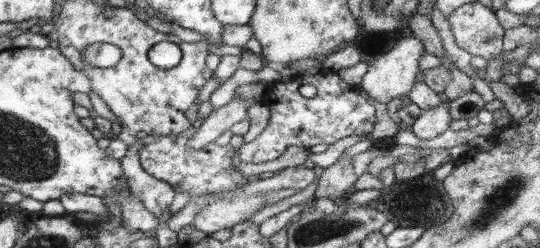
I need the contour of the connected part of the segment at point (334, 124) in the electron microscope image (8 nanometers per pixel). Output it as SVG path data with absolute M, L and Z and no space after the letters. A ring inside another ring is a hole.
M319 71L314 75L299 75L291 81L271 84L262 105L268 106L270 118L264 131L249 143L240 147L243 164L266 163L278 159L290 145L311 148L318 143L332 145L338 139L349 135L362 135L371 132L375 124L375 107L360 95L357 86L345 83L337 72ZM302 85L313 85L318 90L315 97L302 97L299 89Z

